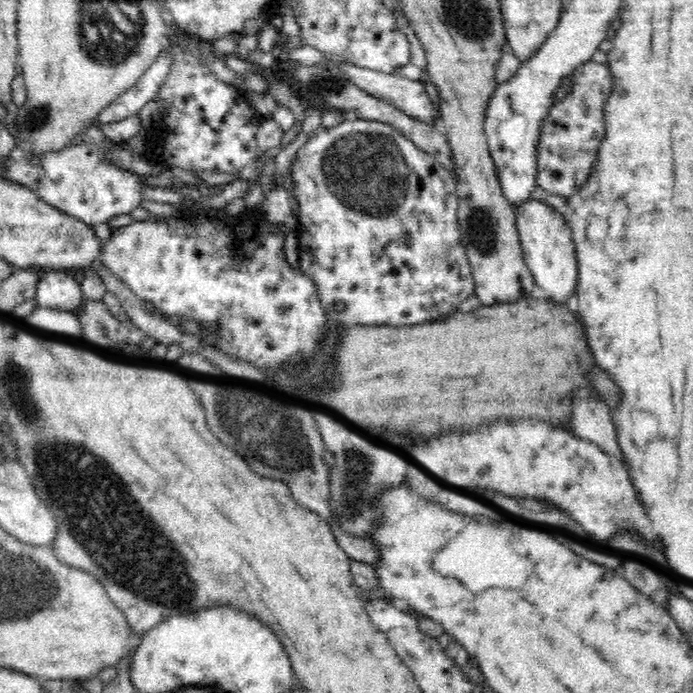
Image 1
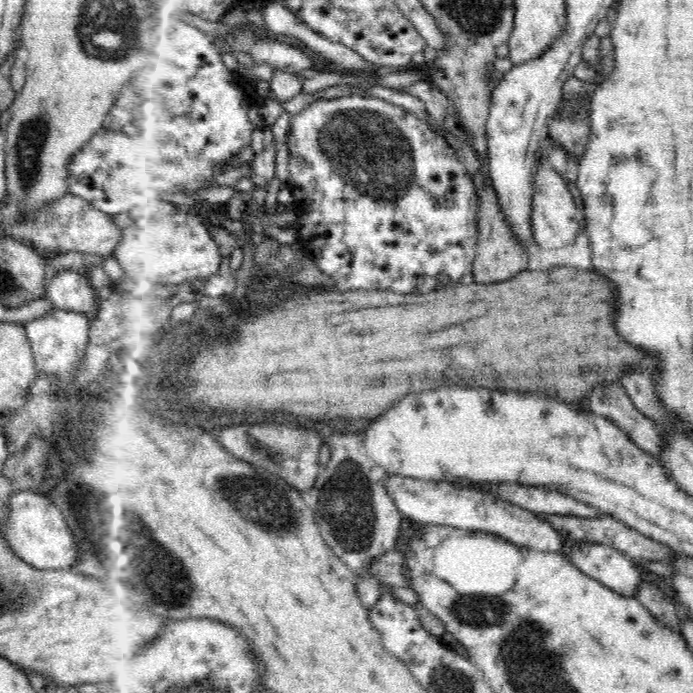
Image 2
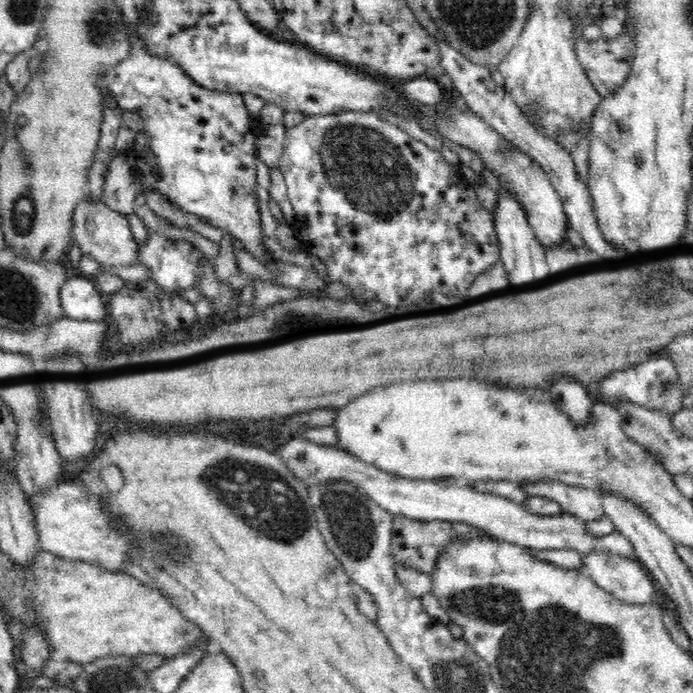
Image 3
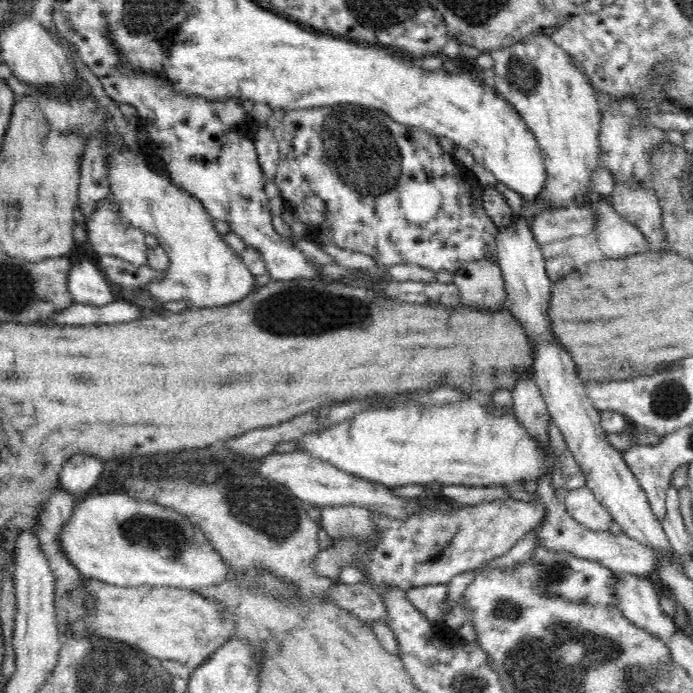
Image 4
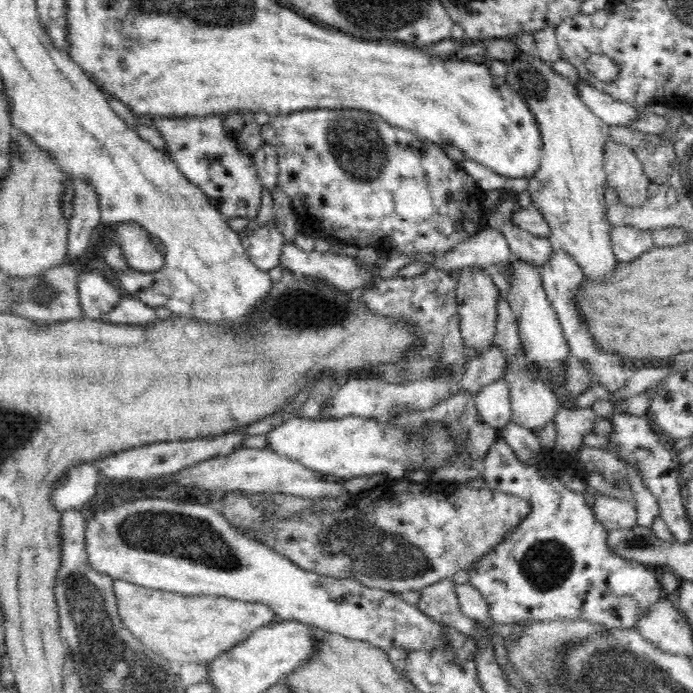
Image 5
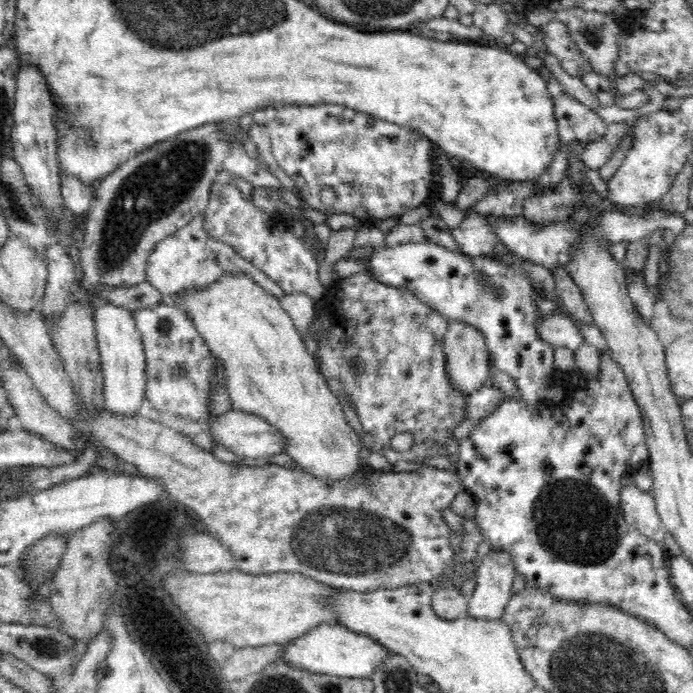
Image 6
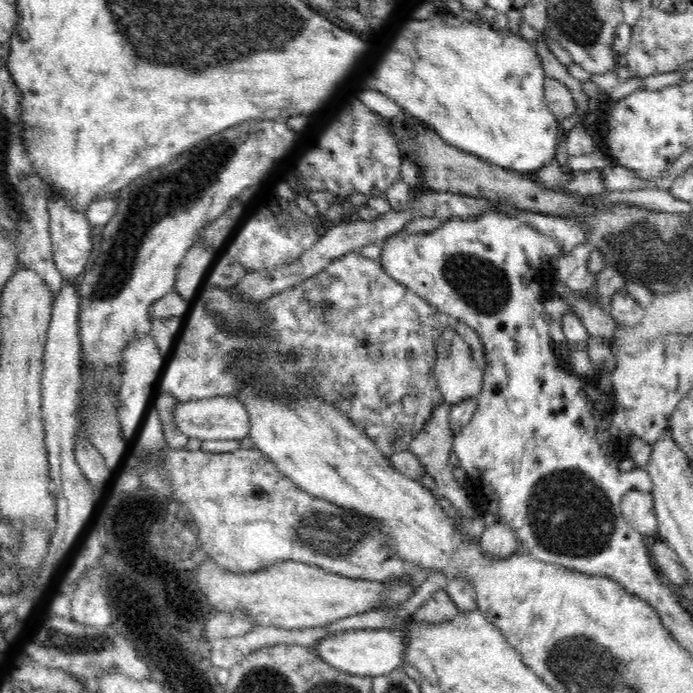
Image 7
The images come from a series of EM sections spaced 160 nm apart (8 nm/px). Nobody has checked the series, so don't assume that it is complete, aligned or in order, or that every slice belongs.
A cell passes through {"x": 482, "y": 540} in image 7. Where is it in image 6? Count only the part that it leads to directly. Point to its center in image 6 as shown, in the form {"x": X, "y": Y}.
{"x": 494, "y": 588}

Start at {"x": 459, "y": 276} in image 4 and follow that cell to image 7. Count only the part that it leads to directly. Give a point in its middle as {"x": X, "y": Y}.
{"x": 457, "y": 375}

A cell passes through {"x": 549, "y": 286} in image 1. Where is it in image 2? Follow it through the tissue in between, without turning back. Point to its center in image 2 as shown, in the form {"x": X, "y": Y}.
{"x": 556, "y": 220}

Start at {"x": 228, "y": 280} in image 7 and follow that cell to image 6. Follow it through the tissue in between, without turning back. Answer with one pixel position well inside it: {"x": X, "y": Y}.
{"x": 189, "y": 260}

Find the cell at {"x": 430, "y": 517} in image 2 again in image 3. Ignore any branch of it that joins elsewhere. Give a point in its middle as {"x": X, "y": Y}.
{"x": 421, "y": 500}

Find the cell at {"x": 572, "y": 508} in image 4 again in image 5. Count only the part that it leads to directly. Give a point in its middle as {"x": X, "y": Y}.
{"x": 614, "y": 514}

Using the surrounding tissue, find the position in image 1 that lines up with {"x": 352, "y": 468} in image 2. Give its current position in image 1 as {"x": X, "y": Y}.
{"x": 357, "y": 459}

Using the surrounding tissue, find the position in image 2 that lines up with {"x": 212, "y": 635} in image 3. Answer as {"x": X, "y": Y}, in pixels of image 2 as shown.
{"x": 214, "y": 633}

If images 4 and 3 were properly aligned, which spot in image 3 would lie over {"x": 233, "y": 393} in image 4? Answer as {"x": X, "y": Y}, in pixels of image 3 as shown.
{"x": 230, "y": 374}

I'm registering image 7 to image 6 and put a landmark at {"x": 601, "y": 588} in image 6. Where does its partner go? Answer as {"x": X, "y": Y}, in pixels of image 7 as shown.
{"x": 596, "y": 585}

